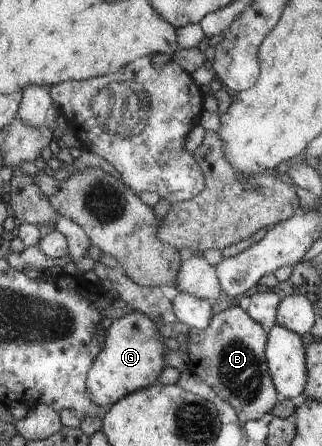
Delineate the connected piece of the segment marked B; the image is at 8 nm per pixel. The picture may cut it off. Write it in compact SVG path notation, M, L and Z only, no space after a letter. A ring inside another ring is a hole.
M237 305L213 314L206 329L190 328L187 343L181 351L182 366L230 403L241 425L270 414L281 398L266 365L267 337L263 325L256 323Z

